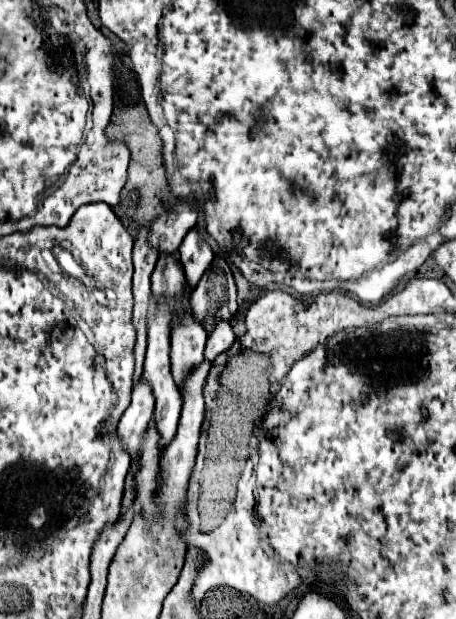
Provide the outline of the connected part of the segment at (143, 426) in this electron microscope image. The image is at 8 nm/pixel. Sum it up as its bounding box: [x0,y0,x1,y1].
[119,380,155,504]

